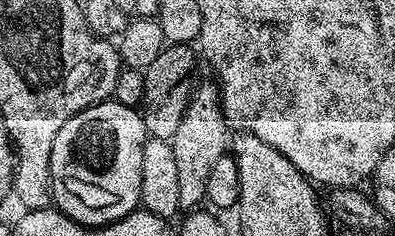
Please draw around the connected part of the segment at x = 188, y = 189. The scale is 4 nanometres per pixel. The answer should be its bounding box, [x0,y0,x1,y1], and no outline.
[170,85,228,211]

